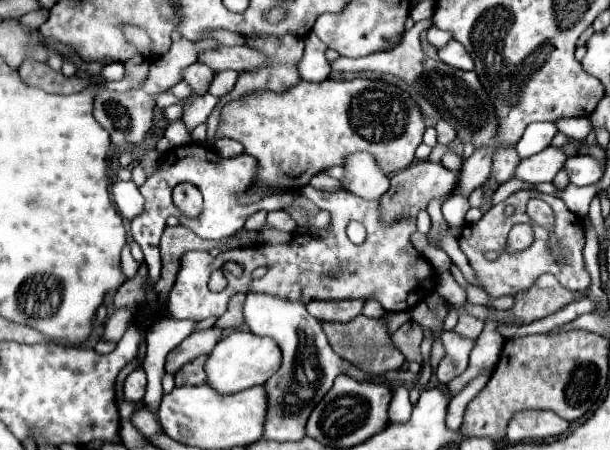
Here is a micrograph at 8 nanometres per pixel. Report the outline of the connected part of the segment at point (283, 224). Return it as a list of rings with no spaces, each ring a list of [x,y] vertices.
[[[271,211],[271,213],[267,213],[267,225],[273,227],[273,229],[279,229],[279,231],[293,231],[297,227],[287,211]]]

